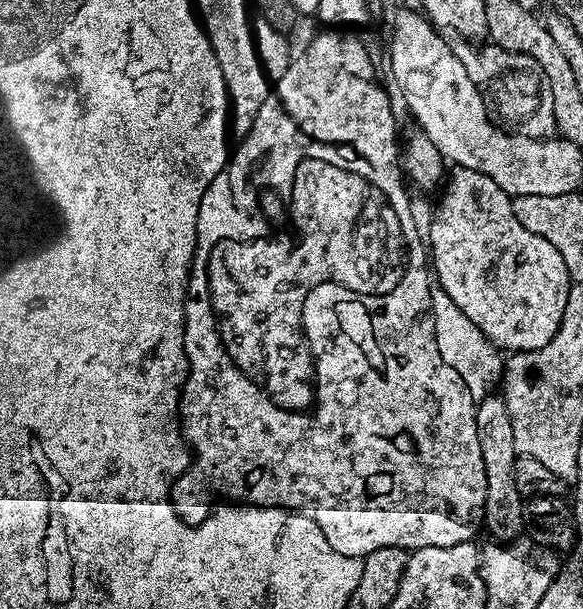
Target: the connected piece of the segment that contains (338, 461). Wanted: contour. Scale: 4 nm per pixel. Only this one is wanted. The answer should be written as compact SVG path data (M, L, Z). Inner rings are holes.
M322 30L318 37L291 59L284 74L273 81L268 98L260 106L252 126L241 137L242 144L233 149L220 174L212 178L204 198L200 202L198 221L196 222L196 250L194 260L190 264L190 281L186 283L186 325L184 326L184 346L186 357L190 363L190 372L182 387L182 403L180 405L180 431L190 445L192 463L185 474L174 481L170 488L170 503L174 505L174 513L186 524L204 522L212 511L214 496L222 496L223 501L246 504L255 508L288 508L316 522L320 526L320 534L328 538L328 546L345 556L364 557L372 554L372 550L380 550L384 546L413 550L424 546L456 546L468 544L475 539L478 528L483 527L486 519L486 495L488 494L488 478L484 474L484 454L480 454L480 438L476 438L476 401L468 394L468 386L464 386L464 378L456 374L452 366L444 358L440 358L438 345L438 327L432 314L432 272L428 267L428 248L424 236L418 233L418 224L414 221L414 212L410 209L410 200L406 197L407 185L400 163L400 136L394 125L394 108L390 105L390 96L382 89L378 76L374 73L374 64L366 53L366 48L354 36L341 36L338 30Z

